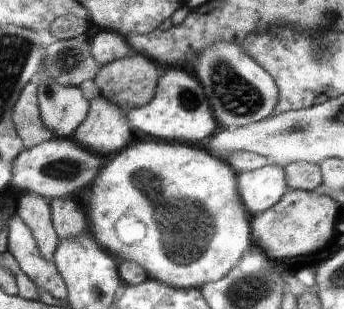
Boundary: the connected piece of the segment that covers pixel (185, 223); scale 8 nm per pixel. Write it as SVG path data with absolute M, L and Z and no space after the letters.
M163 140L133 143L112 155L91 183L91 233L102 249L113 257L135 261L143 267L148 279L157 279L171 287L200 289L209 281L225 277L251 247L253 217L241 201L237 176L226 160L219 161L211 157L209 151L205 153L197 147Z

